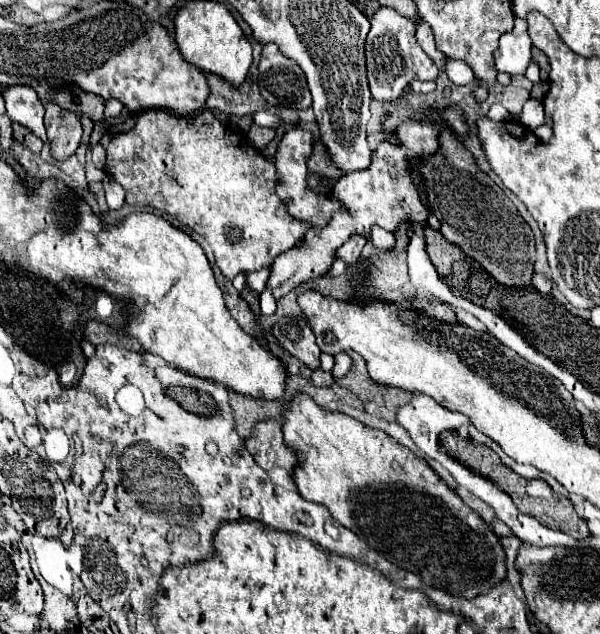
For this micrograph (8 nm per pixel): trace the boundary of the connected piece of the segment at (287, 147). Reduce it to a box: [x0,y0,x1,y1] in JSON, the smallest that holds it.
[274,126,342,228]

